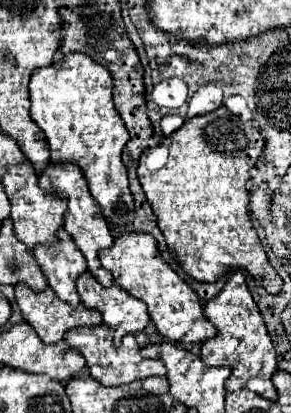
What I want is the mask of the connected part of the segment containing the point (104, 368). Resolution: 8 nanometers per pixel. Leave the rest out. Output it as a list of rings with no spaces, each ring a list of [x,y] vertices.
[[[99,324],[99,326],[83,326],[83,328],[71,328],[65,334],[65,342],[71,344],[77,352],[81,352],[87,360],[89,372],[95,380],[99,380],[105,386],[119,386],[119,384],[129,384],[133,380],[139,378],[147,378],[147,376],[165,376],[165,366],[159,360],[145,360],[139,354],[139,346],[133,334],[123,336],[123,342],[119,348],[113,346],[113,338],[111,338],[111,326],[107,324]]]

